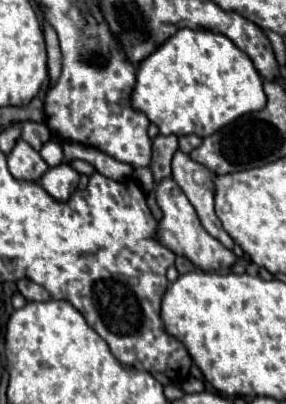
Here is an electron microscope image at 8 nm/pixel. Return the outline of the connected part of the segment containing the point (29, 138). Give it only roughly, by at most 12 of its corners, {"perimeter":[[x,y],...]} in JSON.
{"perimeter":[[27,121],[21,125],[25,139],[33,149],[49,141],[51,131],[45,123]]}

